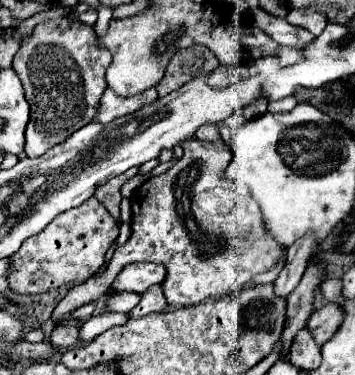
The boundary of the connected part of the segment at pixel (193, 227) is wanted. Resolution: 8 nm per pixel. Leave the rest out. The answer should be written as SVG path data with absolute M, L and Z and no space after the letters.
M188 139L182 143L184 155L162 175L152 177L142 183L132 195L132 233L128 241L114 251L114 257L106 273L94 281L86 281L56 305L52 313L52 323L58 325L62 315L78 309L84 303L106 295L108 283L114 281L116 273L134 261L154 261L166 267L166 279L162 281L164 295L172 307L190 307L214 295L228 295L240 291L258 273L270 271L280 259L282 247L272 239L272 235L262 225L262 213L248 197L248 219L240 215L228 217L210 215L202 211L196 197L208 189L224 187L228 183L226 169L232 161L232 151L224 141L206 143L198 139Z

